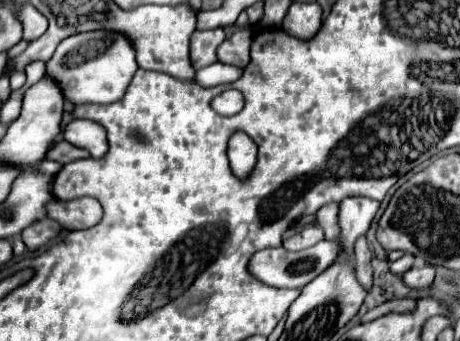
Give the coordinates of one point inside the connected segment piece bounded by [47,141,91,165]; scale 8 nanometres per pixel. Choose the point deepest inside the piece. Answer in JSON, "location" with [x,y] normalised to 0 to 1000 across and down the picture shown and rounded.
{"location":[135,446]}

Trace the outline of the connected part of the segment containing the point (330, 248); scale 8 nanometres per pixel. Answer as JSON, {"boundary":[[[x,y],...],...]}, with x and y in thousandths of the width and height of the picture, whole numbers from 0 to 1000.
{"boundary":[[[693,707],[689,718],[663,730],[663,736],[620,736],[615,724],[593,724],[593,730],[567,730],[559,736],[546,760],[541,760],[541,801],[563,818],[576,836],[589,842],[620,842],[620,848],[659,848],[672,824],[680,824],[702,789],[711,789],[720,777],[720,765],[733,765],[728,742],[737,742],[733,730],[733,707]]]}

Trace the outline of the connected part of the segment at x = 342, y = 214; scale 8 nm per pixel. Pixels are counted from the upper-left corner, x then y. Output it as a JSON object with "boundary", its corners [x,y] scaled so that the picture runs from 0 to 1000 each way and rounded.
{"boundary":[[[754,578],[737,607],[737,666],[741,666],[741,724],[767,748],[767,713],[780,689],[798,683],[815,625],[824,613],[824,589],[802,578]]]}

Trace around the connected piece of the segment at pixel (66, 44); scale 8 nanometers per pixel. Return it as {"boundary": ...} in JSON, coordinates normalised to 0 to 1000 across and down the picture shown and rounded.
{"boundary":[[[193,91],[137,114],[120,144],[115,167],[102,179],[98,220],[111,226],[115,238],[128,238],[137,284],[167,314],[185,302],[237,308],[259,296],[293,208],[298,208],[293,150],[263,97]]]}

